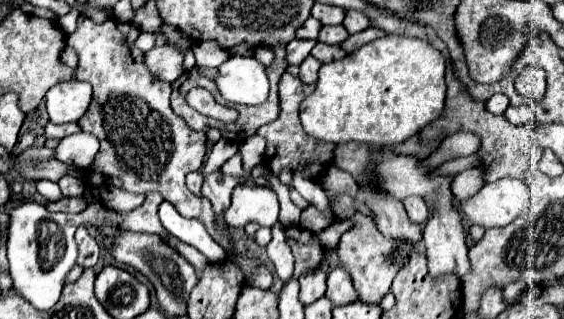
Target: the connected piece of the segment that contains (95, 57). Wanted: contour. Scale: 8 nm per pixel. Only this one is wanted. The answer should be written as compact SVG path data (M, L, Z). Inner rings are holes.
M80 17L78 29L70 35L70 47L78 53L76 79L88 81L94 89L92 103L90 103L88 111L84 113L84 117L78 121L78 125L82 127L82 131L92 133L100 139L100 151L96 153L94 163L90 167L80 169L80 179L84 181L86 189L102 189L110 183L110 179L120 179L122 191L128 191L128 193L144 193L146 195L150 191L156 191L166 201L170 201L182 217L200 219L206 225L213 240L220 244L228 255L233 255L235 249L228 229L221 232L214 225L215 217L212 217L210 201L206 201L206 197L202 197L202 195L200 197L194 195L186 187L186 181L184 181L186 173L200 169L204 163L206 135L192 131L184 123L184 119L172 111L172 107L170 107L172 87L170 87L170 83L152 77L148 73L148 69L144 67L144 53L140 49L136 49L136 45L134 45L134 39L138 37L138 33L140 33L140 29L136 29L134 25L120 23L116 19L108 19L106 23L98 25L92 19Z

